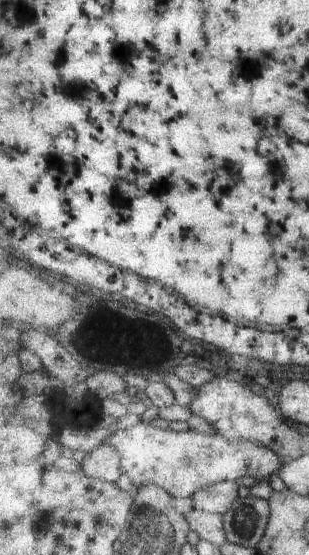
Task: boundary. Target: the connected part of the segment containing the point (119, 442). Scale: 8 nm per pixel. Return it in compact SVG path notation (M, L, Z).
M140 422L131 429L118 430L108 436L106 443L112 443L122 459L123 473L131 479L135 491L149 484L165 488L174 498L193 498L198 491L210 488L215 484L229 480L236 481L246 475L253 476L257 480L272 480L274 473L280 472L285 465L276 452L264 445L253 442L234 442L216 433L215 435L200 433L198 431L178 432L165 425L155 425Z

